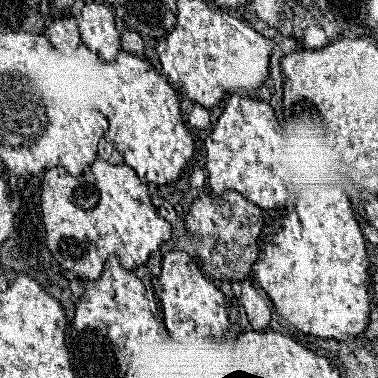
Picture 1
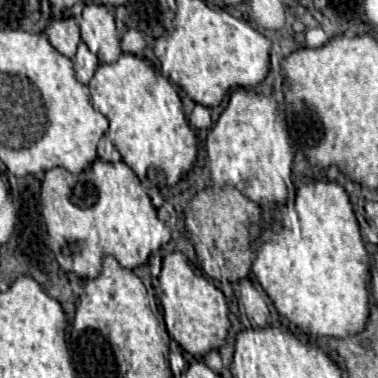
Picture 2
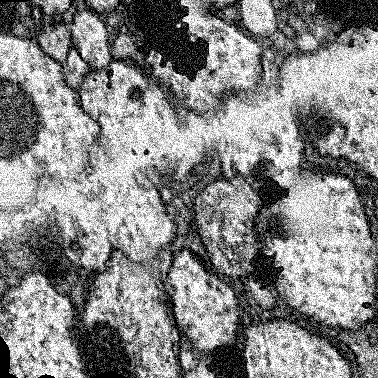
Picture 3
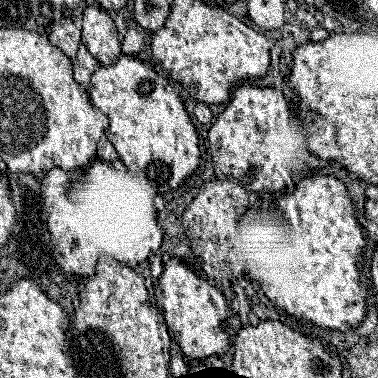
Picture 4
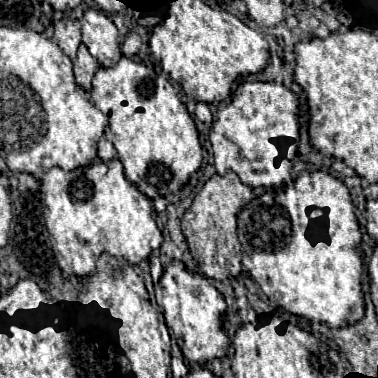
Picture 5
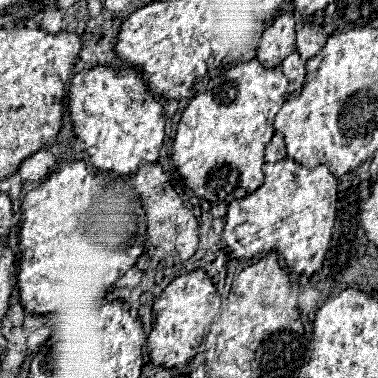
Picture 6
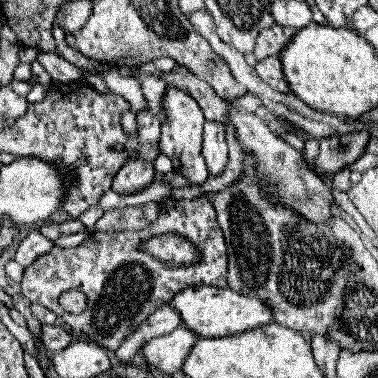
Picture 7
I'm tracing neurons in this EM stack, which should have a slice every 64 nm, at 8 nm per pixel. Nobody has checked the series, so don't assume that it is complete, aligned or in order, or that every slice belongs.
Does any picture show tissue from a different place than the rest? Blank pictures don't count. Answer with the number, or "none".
7

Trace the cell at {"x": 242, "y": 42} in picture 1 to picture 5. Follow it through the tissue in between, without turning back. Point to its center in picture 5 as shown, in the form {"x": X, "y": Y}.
{"x": 201, "y": 45}

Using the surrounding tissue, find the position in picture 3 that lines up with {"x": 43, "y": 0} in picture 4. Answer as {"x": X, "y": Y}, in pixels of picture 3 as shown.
{"x": 34, "y": 5}

